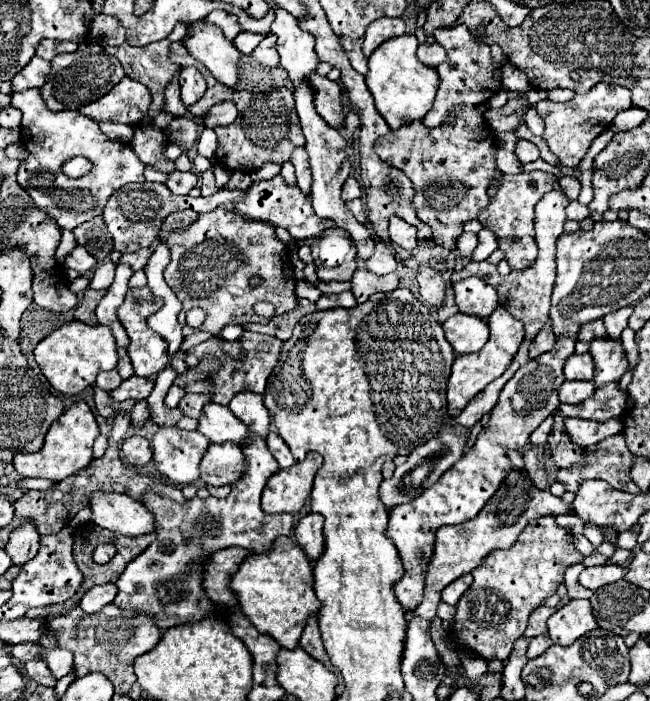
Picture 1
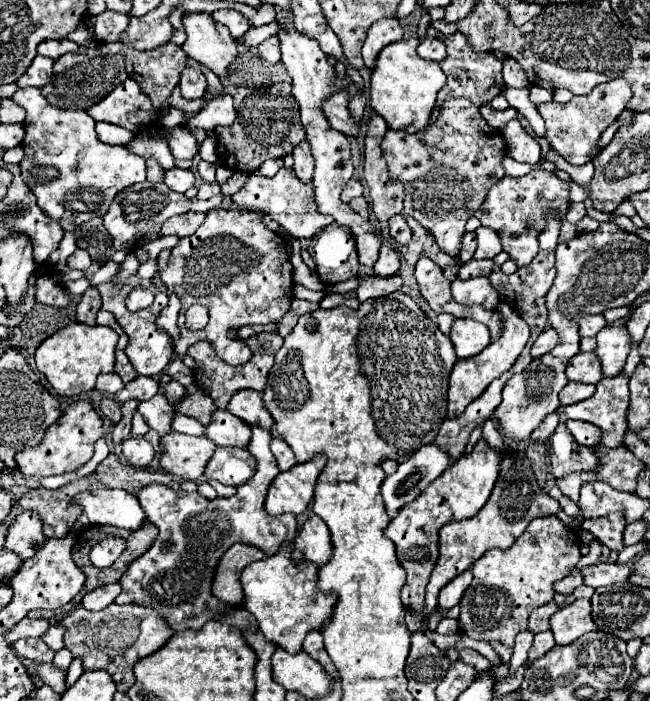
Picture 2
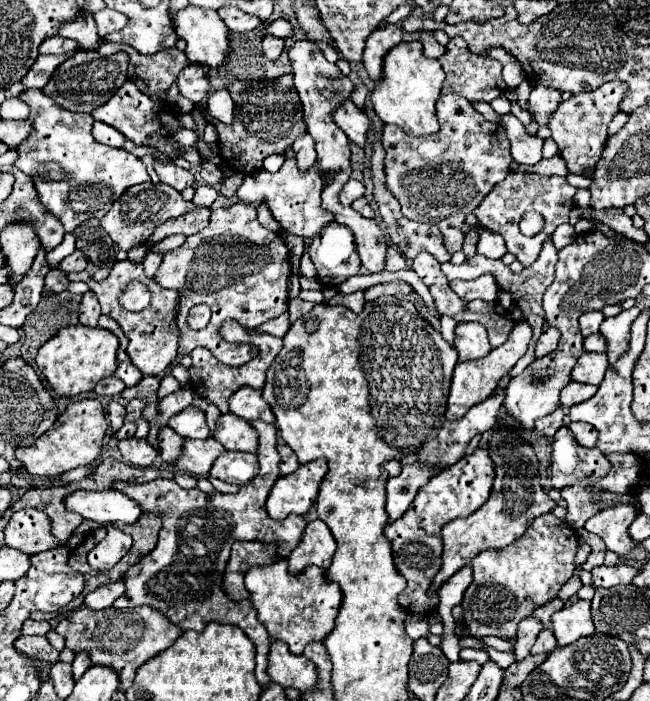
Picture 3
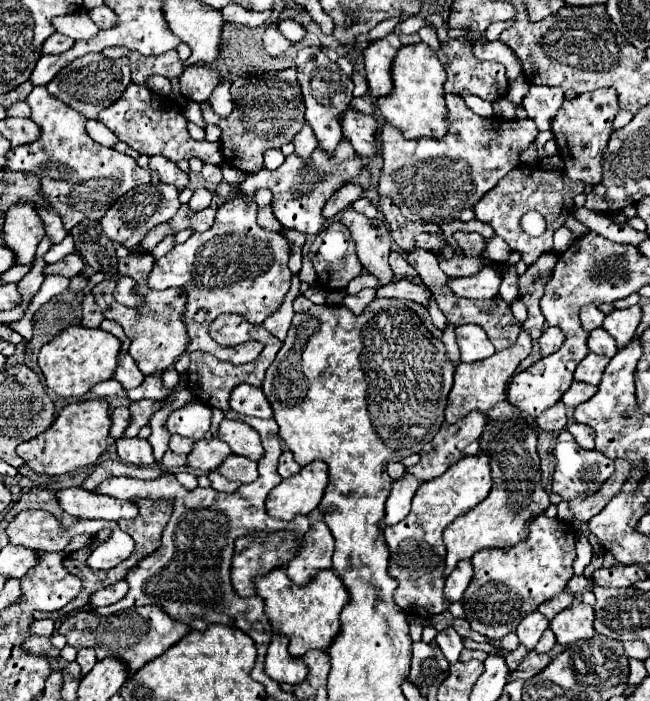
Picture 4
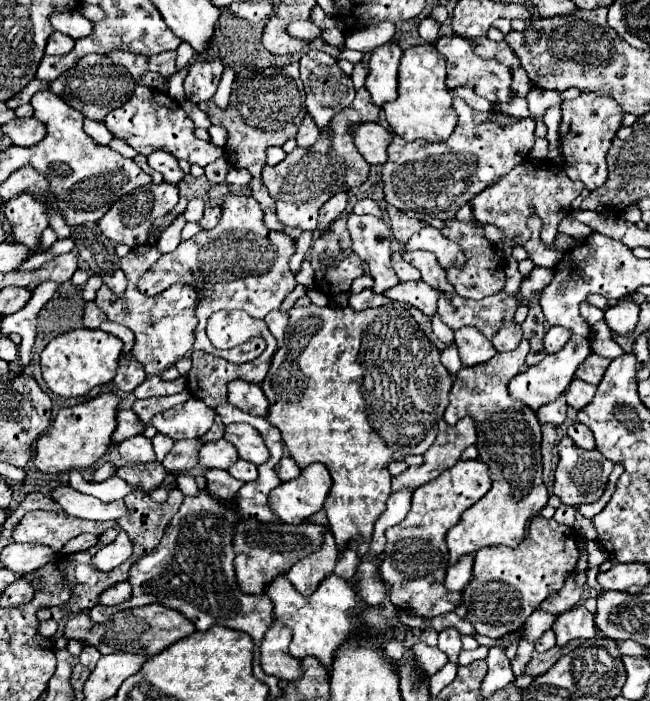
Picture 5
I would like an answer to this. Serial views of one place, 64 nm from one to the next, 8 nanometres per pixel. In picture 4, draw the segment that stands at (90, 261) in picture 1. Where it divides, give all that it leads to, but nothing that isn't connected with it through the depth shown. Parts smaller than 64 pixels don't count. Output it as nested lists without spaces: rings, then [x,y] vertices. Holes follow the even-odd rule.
[[[72,252],[72,254],[68,254],[66,258],[62,258],[60,262],[46,264],[46,268],[44,268],[44,276],[52,276],[52,274],[56,274],[56,276],[72,278],[72,276],[76,276],[76,274],[82,272],[82,266],[84,266],[82,258],[80,258],[76,252]]]

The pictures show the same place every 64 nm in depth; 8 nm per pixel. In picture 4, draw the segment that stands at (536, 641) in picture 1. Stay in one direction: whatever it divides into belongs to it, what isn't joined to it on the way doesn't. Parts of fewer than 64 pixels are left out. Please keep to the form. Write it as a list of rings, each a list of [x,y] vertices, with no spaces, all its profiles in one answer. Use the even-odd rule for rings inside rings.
[[[548,628],[548,630],[544,630],[544,634],[542,634],[542,638],[540,638],[540,642],[536,644],[536,652],[550,652],[552,648],[554,648],[554,644],[556,644],[556,638],[554,638],[554,632]]]

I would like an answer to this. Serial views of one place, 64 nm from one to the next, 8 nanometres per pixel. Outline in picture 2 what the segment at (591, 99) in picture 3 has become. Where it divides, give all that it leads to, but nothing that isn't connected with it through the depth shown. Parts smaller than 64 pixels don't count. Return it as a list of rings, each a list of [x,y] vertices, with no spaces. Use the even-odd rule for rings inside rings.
[[[616,78],[606,84],[596,86],[586,96],[572,96],[572,100],[566,104],[560,104],[560,102],[542,104],[538,108],[538,112],[542,114],[542,118],[546,122],[546,130],[548,130],[546,140],[568,164],[574,164],[574,166],[586,164],[600,152],[598,142],[600,142],[602,132],[622,114],[622,110],[626,108],[626,102],[630,98],[632,98],[630,84],[624,78]]]

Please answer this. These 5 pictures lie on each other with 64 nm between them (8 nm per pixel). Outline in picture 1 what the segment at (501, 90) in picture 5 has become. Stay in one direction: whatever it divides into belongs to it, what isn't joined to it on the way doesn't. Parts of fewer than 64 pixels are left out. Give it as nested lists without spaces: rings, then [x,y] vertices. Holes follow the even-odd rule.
[[[460,24],[452,30],[438,28],[438,30],[434,30],[434,38],[438,44],[442,44],[446,48],[448,58],[438,68],[440,88],[438,88],[434,106],[422,120],[422,124],[428,128],[440,126],[444,122],[444,116],[448,116],[448,112],[456,104],[476,104],[476,106],[486,104],[488,98],[494,96],[502,86],[502,70],[500,70],[500,64],[494,62],[494,58],[490,54],[490,46],[478,44],[476,38],[468,32],[468,28],[464,24]]]

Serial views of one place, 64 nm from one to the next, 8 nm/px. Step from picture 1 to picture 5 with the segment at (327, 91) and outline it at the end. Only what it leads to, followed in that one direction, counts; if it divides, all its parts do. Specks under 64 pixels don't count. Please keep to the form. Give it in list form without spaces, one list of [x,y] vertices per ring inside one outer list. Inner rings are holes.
[[[358,124],[352,128],[358,152],[372,166],[382,166],[388,160],[386,148],[392,142],[392,134],[380,124]]]

